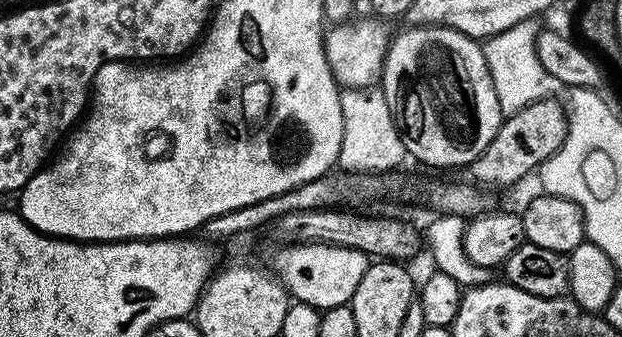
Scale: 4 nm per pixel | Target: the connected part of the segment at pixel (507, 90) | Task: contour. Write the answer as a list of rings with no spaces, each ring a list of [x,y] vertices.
[[[525,22],[516,24],[510,30],[506,30],[497,36],[490,36],[483,41],[484,57],[490,70],[490,78],[494,82],[494,90],[498,94],[500,110],[505,117],[513,116],[518,110],[522,110],[527,104],[535,100],[545,99],[545,77],[538,62],[536,53],[536,37],[538,28],[535,23]]]

